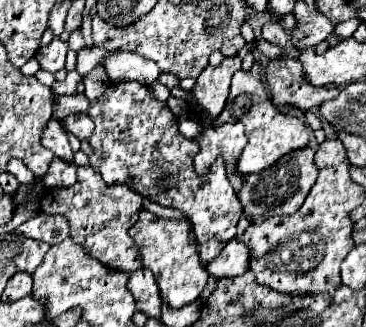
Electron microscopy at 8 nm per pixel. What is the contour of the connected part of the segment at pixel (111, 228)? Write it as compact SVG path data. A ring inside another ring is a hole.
M78 167L78 181L68 189L48 189L40 199L40 211L64 215L70 223L70 235L78 235L78 243L82 243L96 259L100 259L110 269L130 273L142 269L138 247L128 235L128 229L138 221L138 215L144 207L142 201L144 197L130 191L130 187L106 187L98 171L94 171L92 167ZM76 193L78 207L74 205Z

